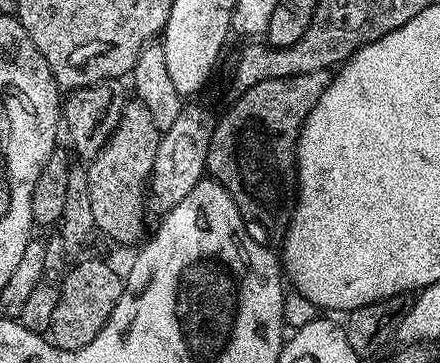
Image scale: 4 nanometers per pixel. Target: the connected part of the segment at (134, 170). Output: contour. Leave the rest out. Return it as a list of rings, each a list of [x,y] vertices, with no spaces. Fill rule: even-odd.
[[[137,101],[127,102],[112,137],[86,167],[95,228],[118,243],[137,244],[143,238],[142,199],[144,203],[159,138],[156,121],[152,121],[152,113],[148,113],[146,106]]]

